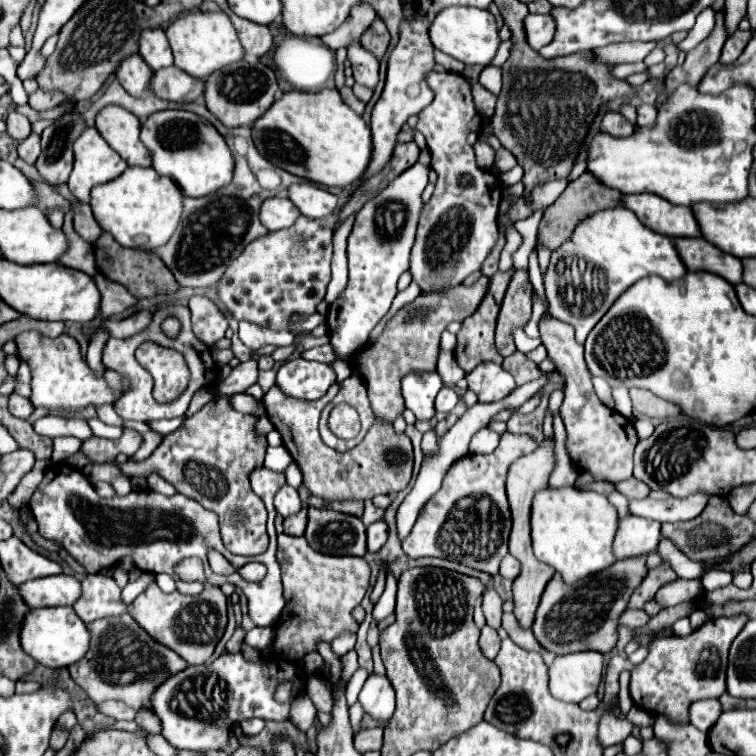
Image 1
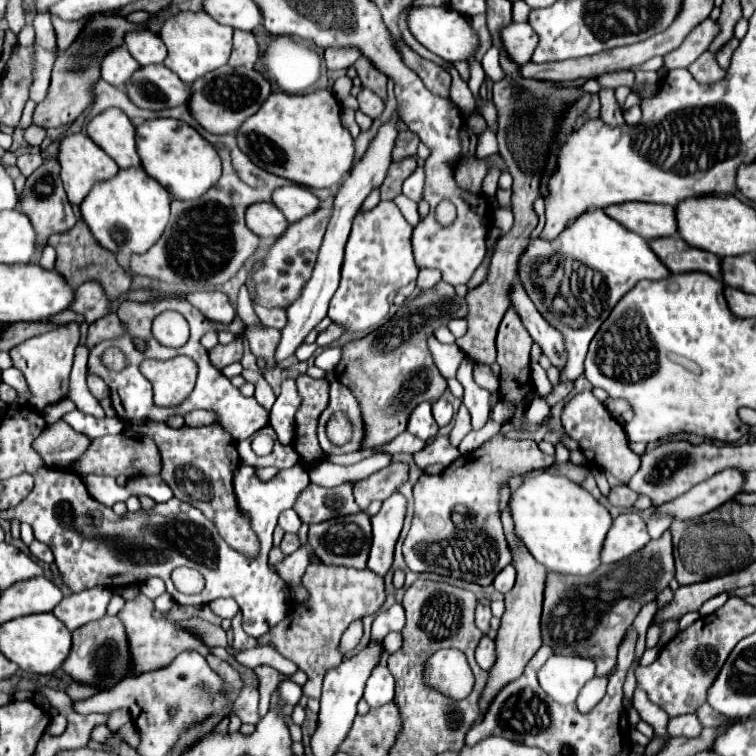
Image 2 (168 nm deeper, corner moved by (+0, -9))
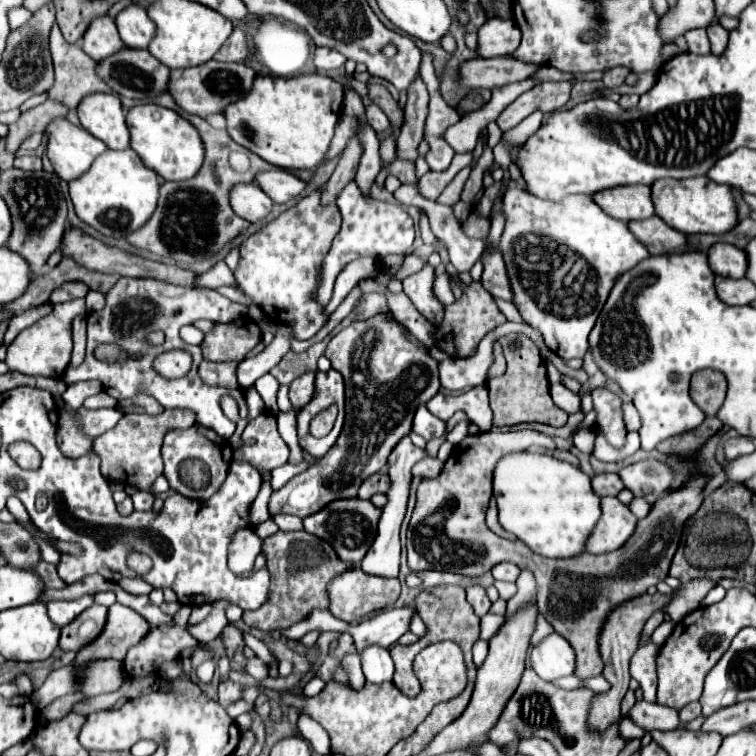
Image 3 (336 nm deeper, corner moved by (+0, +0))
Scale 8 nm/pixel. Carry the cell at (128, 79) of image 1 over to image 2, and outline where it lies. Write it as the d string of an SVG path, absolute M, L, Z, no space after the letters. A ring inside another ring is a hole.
M120 47L106 55L106 59L102 61L102 79L114 87L124 87L138 69L140 65L136 63L136 59L124 47Z

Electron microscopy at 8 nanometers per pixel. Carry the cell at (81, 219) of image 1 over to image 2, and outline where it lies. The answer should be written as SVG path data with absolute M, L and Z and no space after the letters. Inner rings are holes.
M46 157L46 161L28 177L26 187L24 187L24 197L20 201L22 213L30 217L36 233L38 233L38 251L44 247L46 239L52 233L60 233L66 231L68 227L74 227L76 223L76 215L66 199L64 187L62 187L62 179L60 179L60 163L58 157Z

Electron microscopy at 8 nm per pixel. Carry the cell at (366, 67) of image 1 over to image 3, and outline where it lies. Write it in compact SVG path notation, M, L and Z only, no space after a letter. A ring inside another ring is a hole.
M372 104L372 106L366 108L366 122L372 126L372 130L376 134L380 134L380 132L384 132L384 130L390 128L390 122L388 122L386 114L376 104Z

